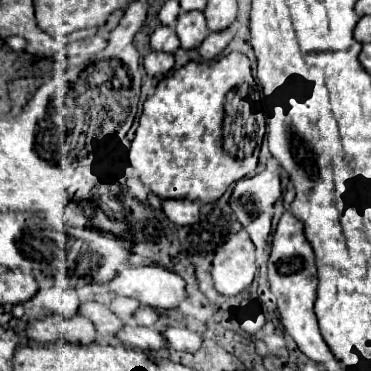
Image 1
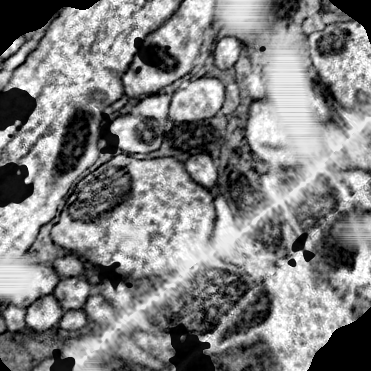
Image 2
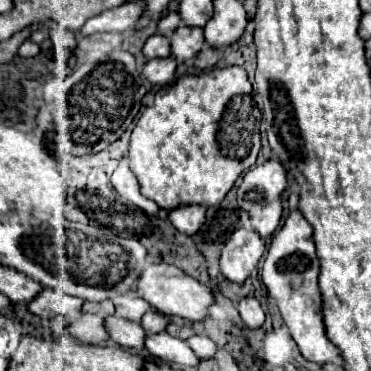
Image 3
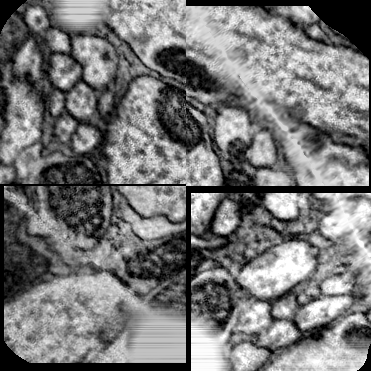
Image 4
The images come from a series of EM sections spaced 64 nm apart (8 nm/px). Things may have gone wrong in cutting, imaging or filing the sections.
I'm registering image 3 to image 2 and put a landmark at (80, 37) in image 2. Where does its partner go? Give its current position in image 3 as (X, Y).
(365, 221)

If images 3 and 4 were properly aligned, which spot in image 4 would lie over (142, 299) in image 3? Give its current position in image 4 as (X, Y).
(255, 304)

